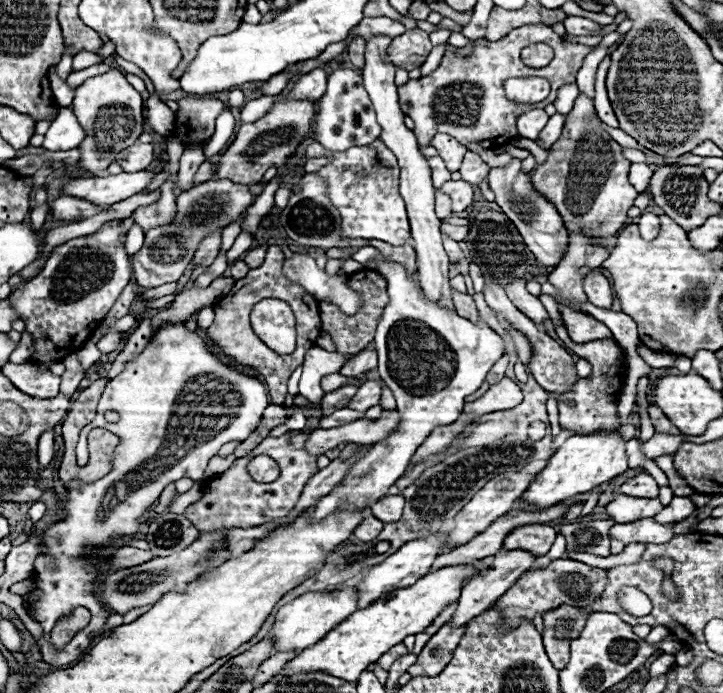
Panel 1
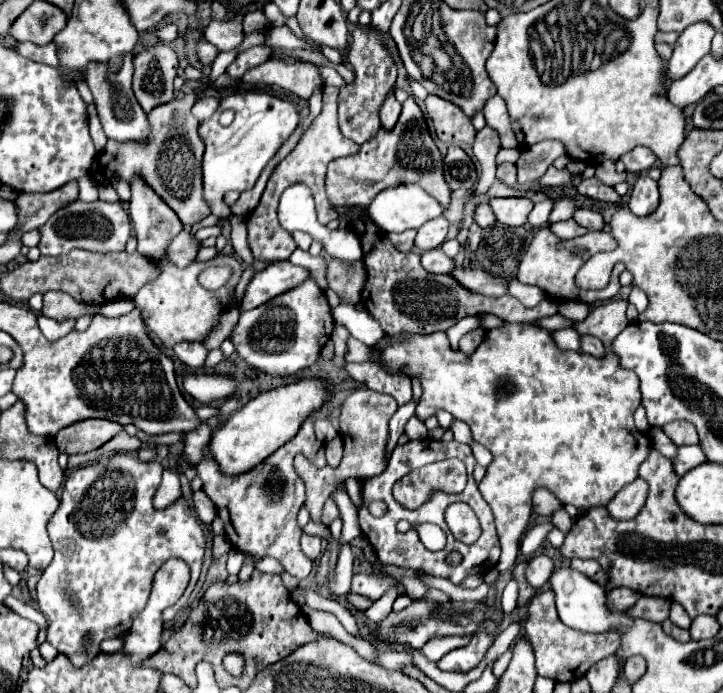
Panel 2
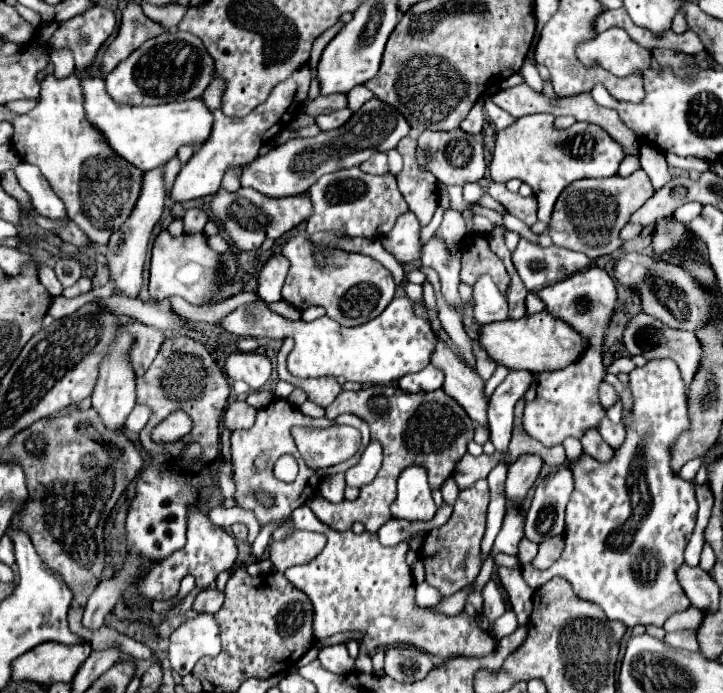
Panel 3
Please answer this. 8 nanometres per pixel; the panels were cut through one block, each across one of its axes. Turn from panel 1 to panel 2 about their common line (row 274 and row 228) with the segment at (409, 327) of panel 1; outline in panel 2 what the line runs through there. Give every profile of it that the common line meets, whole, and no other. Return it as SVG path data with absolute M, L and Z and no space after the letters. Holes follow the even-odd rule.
M402 184L402 186L394 186L388 188L384 192L380 192L374 202L368 206L368 216L384 230L384 232L404 232L408 228L420 228L424 222L438 218L442 214L440 204L426 194L420 186L416 184Z

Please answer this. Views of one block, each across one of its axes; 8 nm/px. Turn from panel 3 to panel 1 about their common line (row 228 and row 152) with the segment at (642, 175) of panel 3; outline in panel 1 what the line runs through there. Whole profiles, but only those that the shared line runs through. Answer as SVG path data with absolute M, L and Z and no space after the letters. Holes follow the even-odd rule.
M578 96L572 112L566 116L560 138L550 146L546 162L534 170L532 182L536 190L558 208L568 232L584 228L582 232L588 236L610 238L622 228L626 212L638 196L628 182L630 164L632 162L622 156L620 144L598 126L592 100Z

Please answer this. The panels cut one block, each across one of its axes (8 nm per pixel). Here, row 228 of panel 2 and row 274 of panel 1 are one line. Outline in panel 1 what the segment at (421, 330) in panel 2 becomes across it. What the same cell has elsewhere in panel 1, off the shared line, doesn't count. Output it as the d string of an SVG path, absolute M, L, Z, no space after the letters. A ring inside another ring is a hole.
M356 272L350 276L348 280L348 286L352 286L354 290L362 292L364 296L364 306L362 310L356 314L356 316L344 316L338 312L338 308L334 304L326 304L326 302L320 302L320 322L322 322L322 330L328 332L332 336L332 340L336 342L336 352L340 354L358 354L360 350L364 350L372 340L374 340L374 332L376 332L376 326L382 318L382 312L384 308L388 306L388 294L386 294L386 282L380 274L376 272Z

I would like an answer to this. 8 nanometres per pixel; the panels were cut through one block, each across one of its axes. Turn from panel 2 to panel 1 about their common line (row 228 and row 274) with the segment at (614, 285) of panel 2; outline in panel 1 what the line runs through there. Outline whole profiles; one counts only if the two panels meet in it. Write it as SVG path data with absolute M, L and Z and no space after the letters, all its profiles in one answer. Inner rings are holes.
M514 158L508 168L492 168L488 174L490 190L496 194L496 204L504 210L504 214L514 222L518 232L524 238L524 244L536 258L538 274L548 276L550 270L562 260L568 250L568 230L564 228L562 216L556 212L556 206L536 192L528 174L522 172L522 160Z

